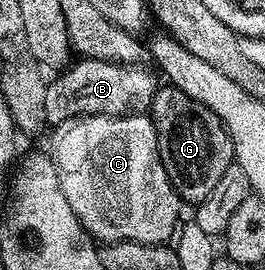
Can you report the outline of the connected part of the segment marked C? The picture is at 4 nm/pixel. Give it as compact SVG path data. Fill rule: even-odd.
M148 114L143 115L80 115L74 119L68 119L62 123L56 124L52 128L53 136L49 139L48 154L53 157L55 173L59 173L59 185L63 189L63 197L67 197L67 205L75 209L79 221L85 227L86 231L93 236L94 240L102 244L119 243L122 241L132 241L134 243L156 243L164 244L166 241L174 238L175 232L179 227L179 220L182 218L181 210L183 204L176 189L171 185L167 173L163 169L163 161L157 152L157 134L152 118Z

